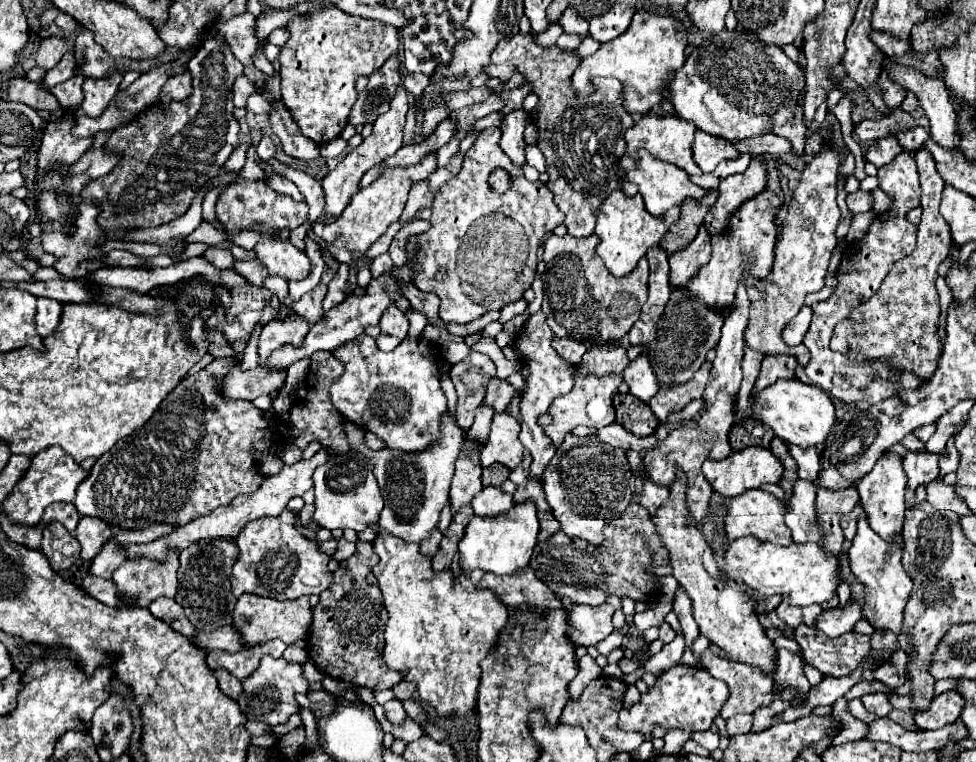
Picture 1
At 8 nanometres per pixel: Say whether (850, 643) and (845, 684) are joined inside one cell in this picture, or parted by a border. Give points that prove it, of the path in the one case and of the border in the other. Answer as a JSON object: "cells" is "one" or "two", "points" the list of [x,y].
{"cells":"two","points":[[823,677],[847,677],[852,675],[853,671],[860,667],[861,663],[868,661],[870,665],[862,671],[863,681]]}

